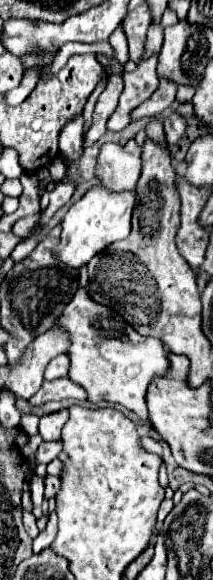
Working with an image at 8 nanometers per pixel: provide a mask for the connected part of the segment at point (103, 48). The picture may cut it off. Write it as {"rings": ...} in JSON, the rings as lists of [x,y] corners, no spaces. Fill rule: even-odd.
{"rings":[[[68,42],[62,45],[59,51],[55,54],[52,63],[48,66],[48,72],[56,74],[64,65],[66,65],[68,59],[72,55],[85,53],[105,54],[112,63],[112,74],[118,75],[118,73],[120,73],[120,75],[122,75],[124,68],[120,65],[120,63],[118,63],[118,61],[116,61],[112,47],[110,47],[110,44],[108,42],[93,44]]]}

